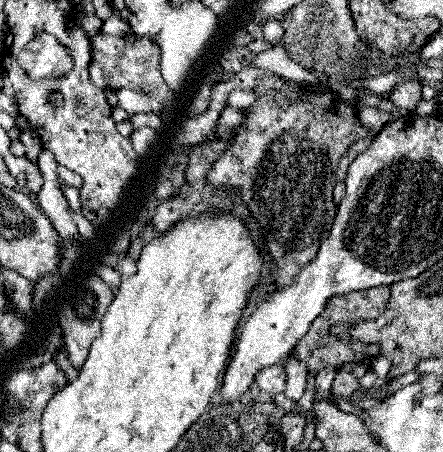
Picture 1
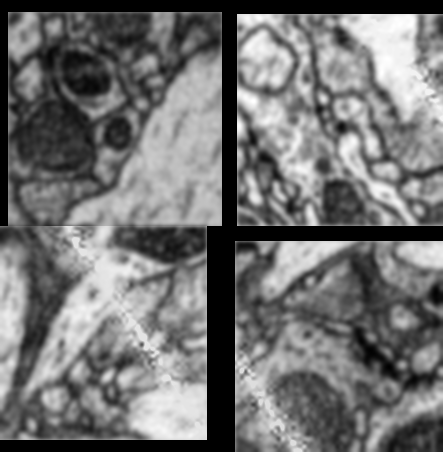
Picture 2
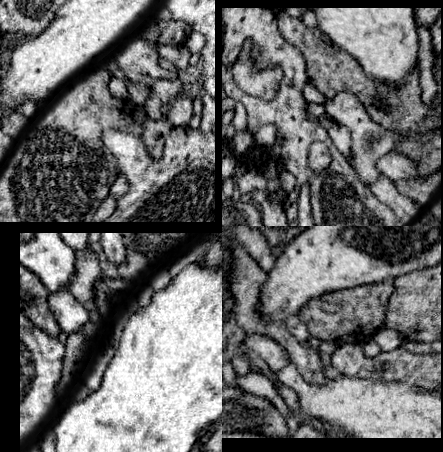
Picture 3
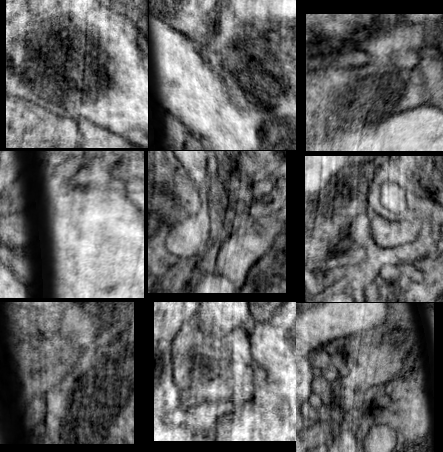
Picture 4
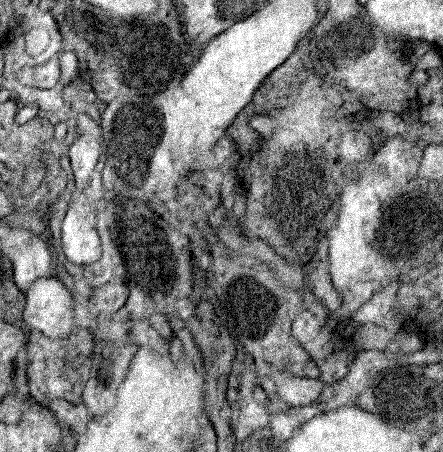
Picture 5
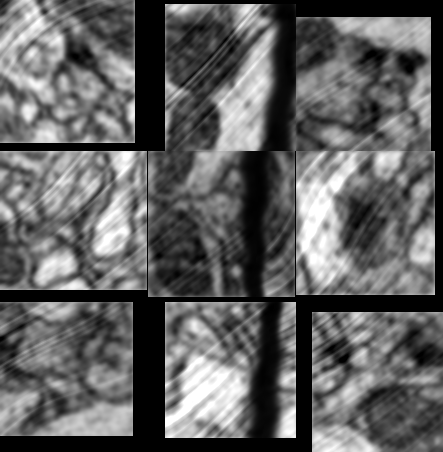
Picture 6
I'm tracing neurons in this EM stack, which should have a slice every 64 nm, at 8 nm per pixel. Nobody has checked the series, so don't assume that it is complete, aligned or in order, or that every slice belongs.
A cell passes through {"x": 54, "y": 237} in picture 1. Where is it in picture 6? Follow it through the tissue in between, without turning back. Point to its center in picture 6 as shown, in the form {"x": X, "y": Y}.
{"x": 60, "y": 265}

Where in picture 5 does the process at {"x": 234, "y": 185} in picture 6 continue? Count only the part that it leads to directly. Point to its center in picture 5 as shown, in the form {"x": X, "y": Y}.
{"x": 224, "y": 179}

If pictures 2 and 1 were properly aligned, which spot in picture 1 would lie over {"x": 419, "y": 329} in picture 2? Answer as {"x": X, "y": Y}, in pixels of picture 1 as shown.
{"x": 394, "y": 75}

